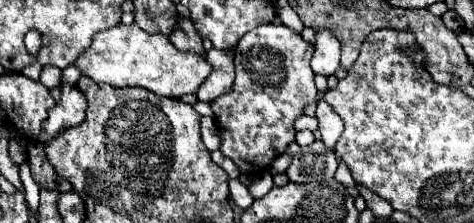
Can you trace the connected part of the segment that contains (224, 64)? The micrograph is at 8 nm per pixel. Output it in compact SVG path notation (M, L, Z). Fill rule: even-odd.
M211 48L207 52L207 62L213 66L213 70L197 90L199 100L209 102L219 94L225 94L227 90L231 90L233 78L235 78L233 56L235 56L235 48L227 48L227 50Z

